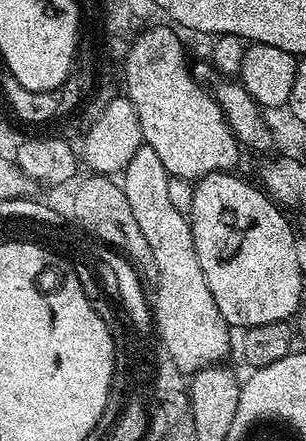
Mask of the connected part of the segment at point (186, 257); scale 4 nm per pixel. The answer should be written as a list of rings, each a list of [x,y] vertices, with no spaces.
[[[142,143],[141,148],[135,150],[135,158],[131,158],[131,162],[127,162],[119,183],[127,194],[127,202],[131,202],[131,210],[135,214],[135,222],[139,222],[139,230],[143,230],[143,238],[147,238],[147,246],[151,246],[151,254],[155,257],[155,266],[158,268],[156,279],[157,286],[159,286],[157,290],[157,306],[155,302],[156,333],[165,337],[166,345],[171,349],[170,357],[177,359],[180,369],[187,374],[194,374],[204,368],[220,365],[224,361],[221,359],[229,352],[229,332],[231,333],[231,328],[230,325],[225,323],[223,314],[219,314],[219,306],[215,306],[215,298],[211,298],[211,289],[207,286],[207,278],[203,278],[203,266],[199,266],[199,254],[195,254],[195,238],[191,234],[189,218],[179,214],[179,210],[175,210],[175,206],[167,195],[167,182],[169,178],[169,171],[163,166],[163,162],[159,162],[159,154],[155,154],[155,150],[151,150],[149,144]]]

